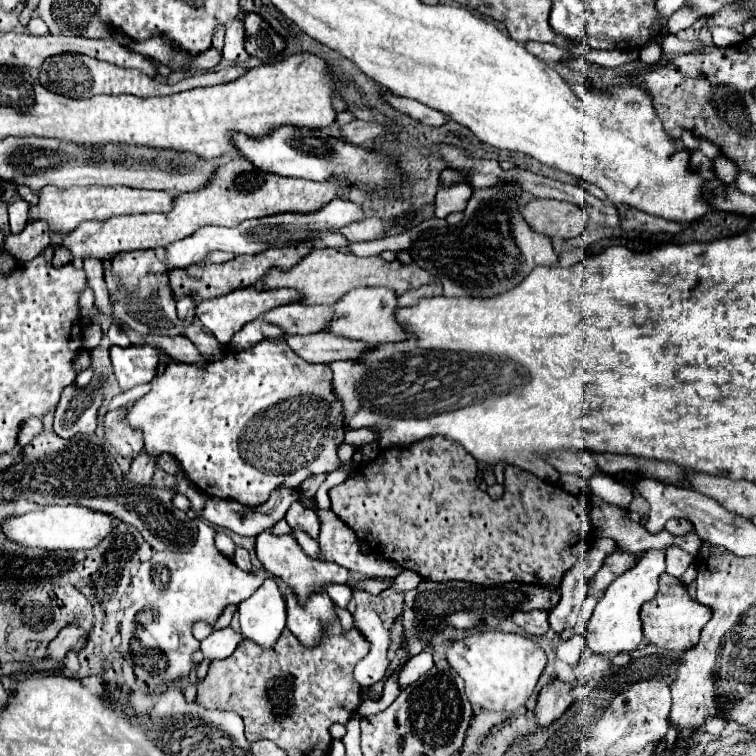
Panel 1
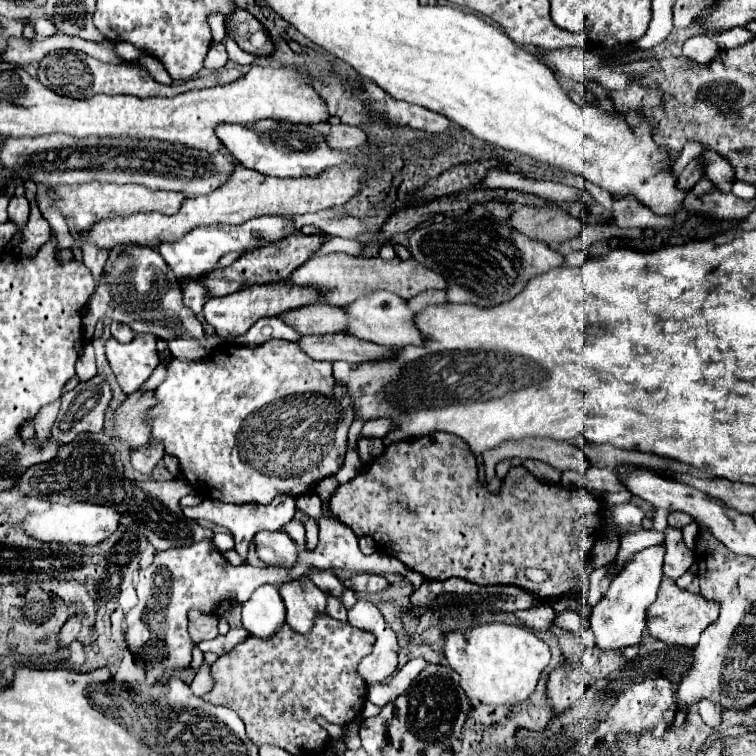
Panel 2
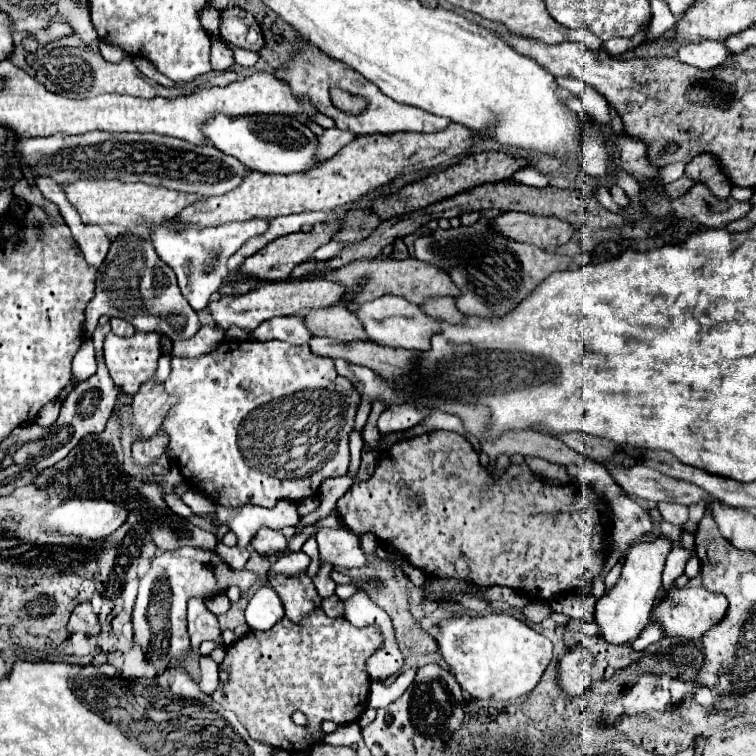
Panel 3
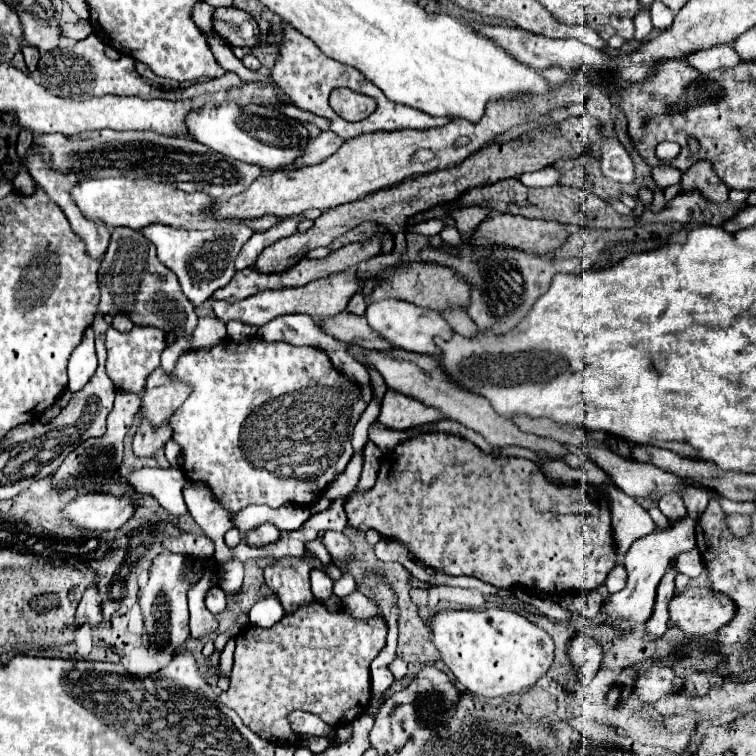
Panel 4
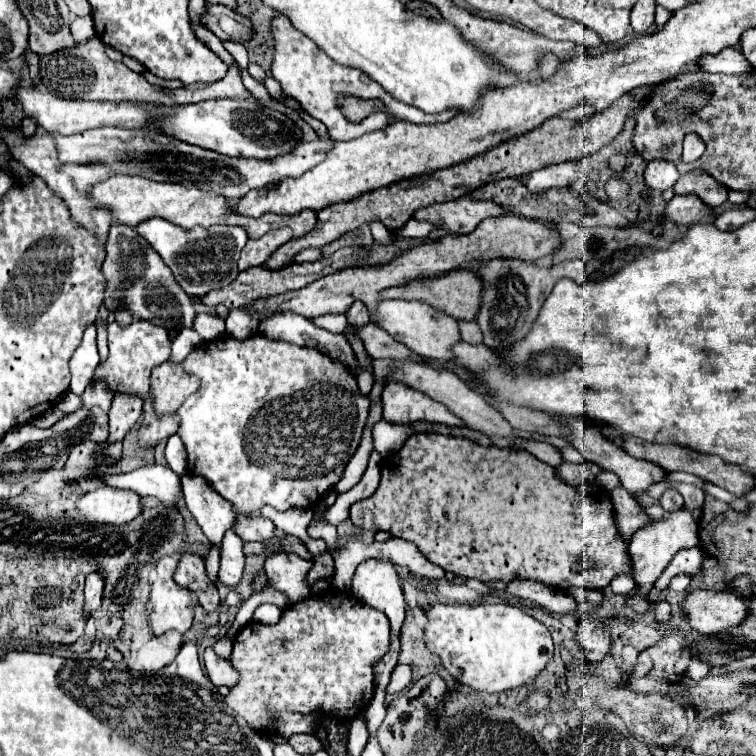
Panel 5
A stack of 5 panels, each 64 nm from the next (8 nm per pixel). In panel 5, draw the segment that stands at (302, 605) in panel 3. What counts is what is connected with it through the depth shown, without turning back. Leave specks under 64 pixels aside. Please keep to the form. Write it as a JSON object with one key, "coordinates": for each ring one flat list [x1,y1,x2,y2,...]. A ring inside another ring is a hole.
{"coordinates":[[276,552,266,560,264,572,268,578,268,586,280,590,288,598,288,606,292,606,310,596,306,576,312,566,312,560,304,560,296,554]]}

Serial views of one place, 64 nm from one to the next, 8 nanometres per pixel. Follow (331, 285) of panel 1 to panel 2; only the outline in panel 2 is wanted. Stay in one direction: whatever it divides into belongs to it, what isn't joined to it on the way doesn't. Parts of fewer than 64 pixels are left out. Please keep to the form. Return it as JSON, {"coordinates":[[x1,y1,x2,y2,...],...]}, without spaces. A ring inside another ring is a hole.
{"coordinates":[[342,252,314,254,300,268,296,268,286,280,280,280,280,282,296,284,296,286,312,286,318,290,320,302,330,304,330,306,346,306,348,302,356,300,358,296,368,294,378,288,394,292,404,300,422,292,422,290,428,290,428,288,440,288,440,290,446,288,446,282,440,274,436,274,430,268,424,268,414,258,402,262,398,258,394,258,394,260,382,260,380,256,362,258,362,256,348,256]]}

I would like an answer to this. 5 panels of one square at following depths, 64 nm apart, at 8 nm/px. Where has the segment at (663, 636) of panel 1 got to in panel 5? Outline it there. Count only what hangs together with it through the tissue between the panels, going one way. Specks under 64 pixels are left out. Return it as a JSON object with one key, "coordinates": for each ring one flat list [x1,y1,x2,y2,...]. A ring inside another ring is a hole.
{"coordinates":[[692,590,682,602,682,612,692,630,700,634,726,632,742,622,746,616,746,602,732,592]]}

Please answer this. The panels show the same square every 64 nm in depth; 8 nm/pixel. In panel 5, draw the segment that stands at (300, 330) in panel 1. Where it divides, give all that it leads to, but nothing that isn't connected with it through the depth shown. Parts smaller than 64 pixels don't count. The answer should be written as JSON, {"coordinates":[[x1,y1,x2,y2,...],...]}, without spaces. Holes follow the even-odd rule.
{"coordinates":[[368,322,360,328,356,326,350,326,346,324,342,336,360,336,360,340,364,342,364,348,366,352,372,356,372,358,418,358,418,354,412,354,406,346,398,344,394,338,390,338,384,330,380,330,376,324]]}

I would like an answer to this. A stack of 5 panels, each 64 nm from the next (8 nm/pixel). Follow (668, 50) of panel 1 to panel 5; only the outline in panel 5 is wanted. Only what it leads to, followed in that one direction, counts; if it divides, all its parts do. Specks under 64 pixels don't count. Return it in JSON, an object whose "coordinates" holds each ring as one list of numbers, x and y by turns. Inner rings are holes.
{"coordinates":[[724,48,724,52,708,54,698,60,698,68,706,72,724,72,724,74,746,74,748,70,754,70,752,64,736,50,736,48]]}

